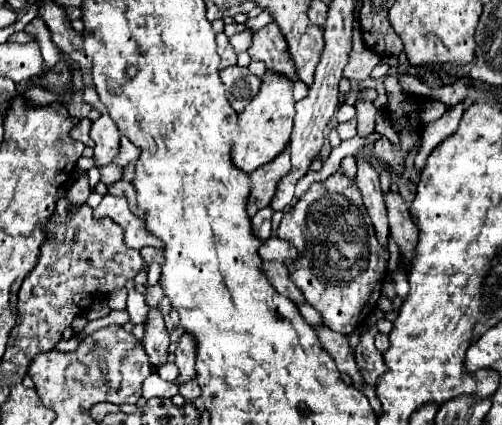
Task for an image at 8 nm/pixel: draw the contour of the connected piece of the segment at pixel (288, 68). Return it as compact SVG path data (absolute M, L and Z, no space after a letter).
M270 23L268 27L254 33L252 47L248 49L248 53L250 53L252 61L262 61L262 63L266 63L268 69L282 73L294 81L298 79L294 65L288 59L288 45L276 23Z

